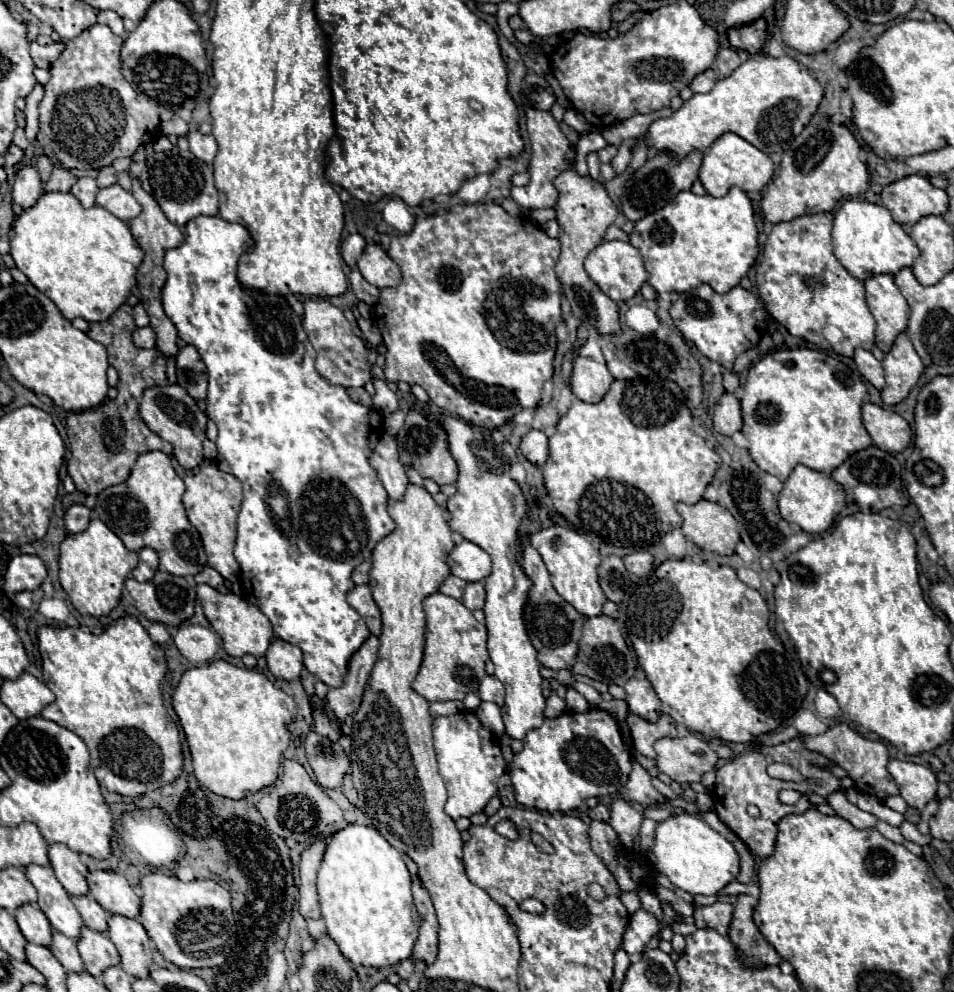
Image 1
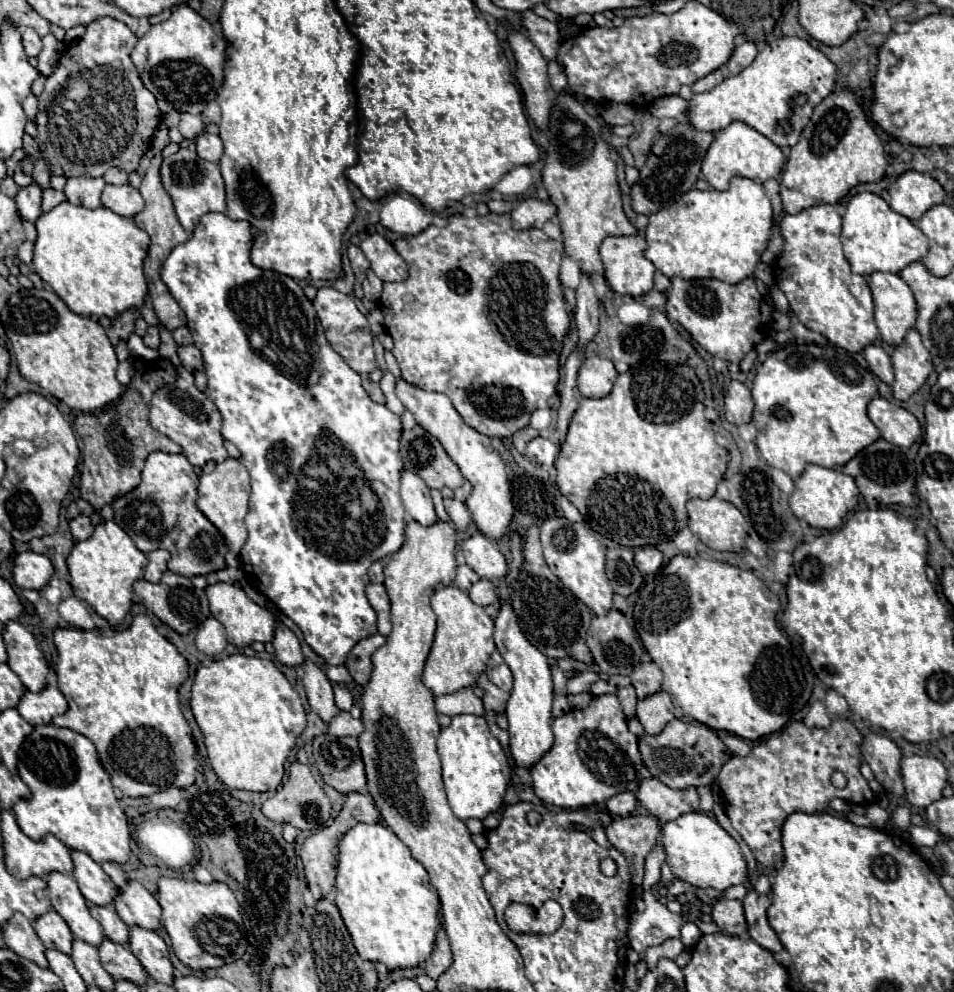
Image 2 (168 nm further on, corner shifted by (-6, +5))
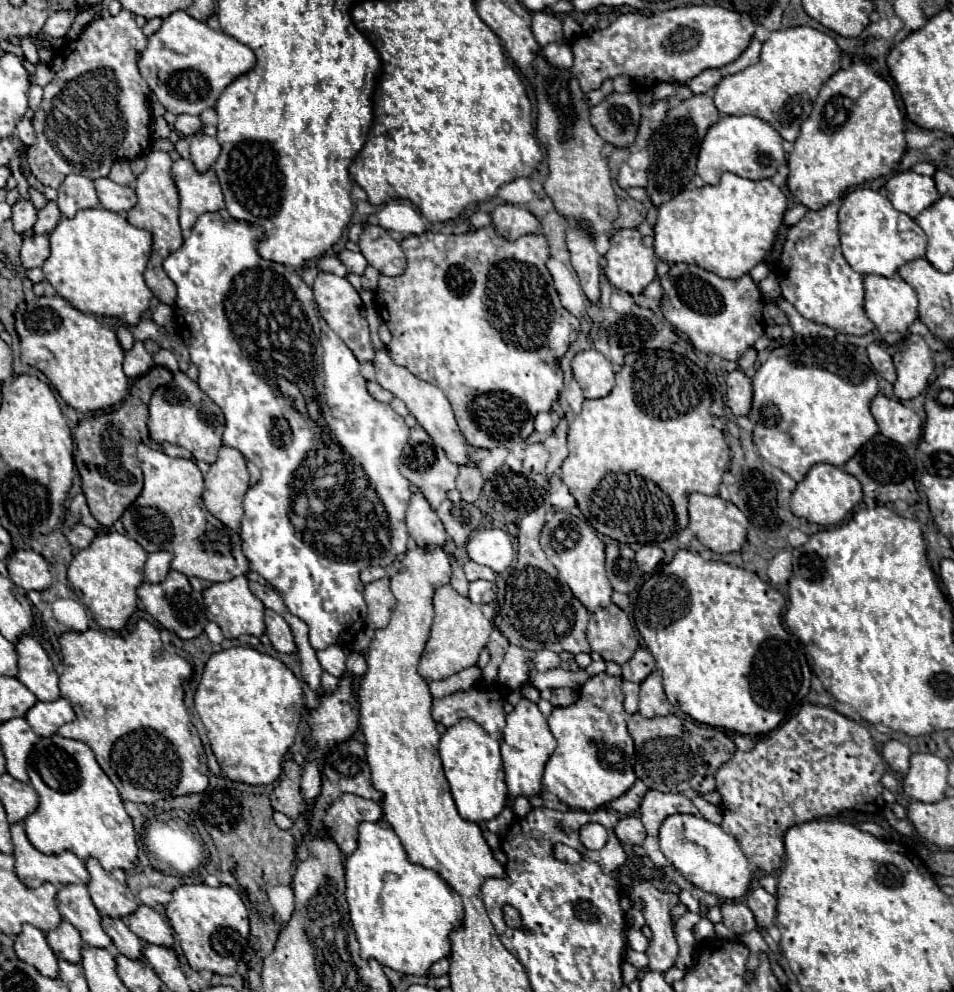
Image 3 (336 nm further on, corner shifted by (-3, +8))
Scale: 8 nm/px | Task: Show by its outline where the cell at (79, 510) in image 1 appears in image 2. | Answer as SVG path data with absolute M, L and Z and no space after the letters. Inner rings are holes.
M78 515L76 519L70 521L70 533L74 537L74 541L86 541L92 535L94 527L90 523L90 517L86 515Z

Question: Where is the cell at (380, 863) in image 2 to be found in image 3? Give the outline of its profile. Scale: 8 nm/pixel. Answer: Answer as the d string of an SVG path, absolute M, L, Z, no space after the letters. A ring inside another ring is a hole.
M363 822L359 824L359 838L357 838L357 848L355 852L345 860L345 898L347 898L347 904L349 904L349 914L351 914L351 924L355 928L355 934L357 934L357 940L359 940L359 946L361 946L361 956L367 960L367 958L375 958L379 964L383 966L389 966L401 974L417 974L417 976L423 976L423 974L429 974L429 966L445 956L449 956L449 950L451 950L451 944L449 944L449 932L453 928L457 928L463 920L463 904L461 904L461 898L449 888L449 884L433 870L425 868L425 866L419 866L419 864L413 864L407 860L407 854L397 838L397 834L393 832L391 826L383 826L379 822Z

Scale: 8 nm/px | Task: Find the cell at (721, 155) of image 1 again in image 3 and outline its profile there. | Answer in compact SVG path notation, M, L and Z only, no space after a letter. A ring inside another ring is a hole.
M721 116L717 124L707 130L707 136L699 150L697 174L705 184L719 184L721 174L733 172L741 178L763 180L771 178L779 166L787 162L783 150L783 138L761 118L755 116Z

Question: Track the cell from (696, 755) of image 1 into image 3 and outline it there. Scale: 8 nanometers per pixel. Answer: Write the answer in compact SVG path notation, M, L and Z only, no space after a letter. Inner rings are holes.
M633 714L629 718L629 734L635 742L635 774L649 788L661 792L697 792L707 794L715 790L715 770L719 764L727 762L737 750L731 738L717 728L699 724L691 718L659 716L655 720L643 720L643 716Z

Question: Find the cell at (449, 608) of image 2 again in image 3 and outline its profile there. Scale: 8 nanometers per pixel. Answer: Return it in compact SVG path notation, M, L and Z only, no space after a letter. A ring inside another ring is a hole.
M451 584L441 586L433 596L435 606L435 618L431 626L431 638L427 640L425 652L419 662L419 674L427 682L433 680L445 680L469 666L477 664L477 658L481 650L489 642L489 634L493 630L491 622L483 616L481 606L473 604L469 598L457 594Z

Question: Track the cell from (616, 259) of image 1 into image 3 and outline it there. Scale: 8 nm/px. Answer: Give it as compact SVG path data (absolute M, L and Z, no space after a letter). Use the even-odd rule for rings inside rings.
M617 230L605 254L605 276L627 294L641 294L655 280L653 248L647 248L637 230Z

